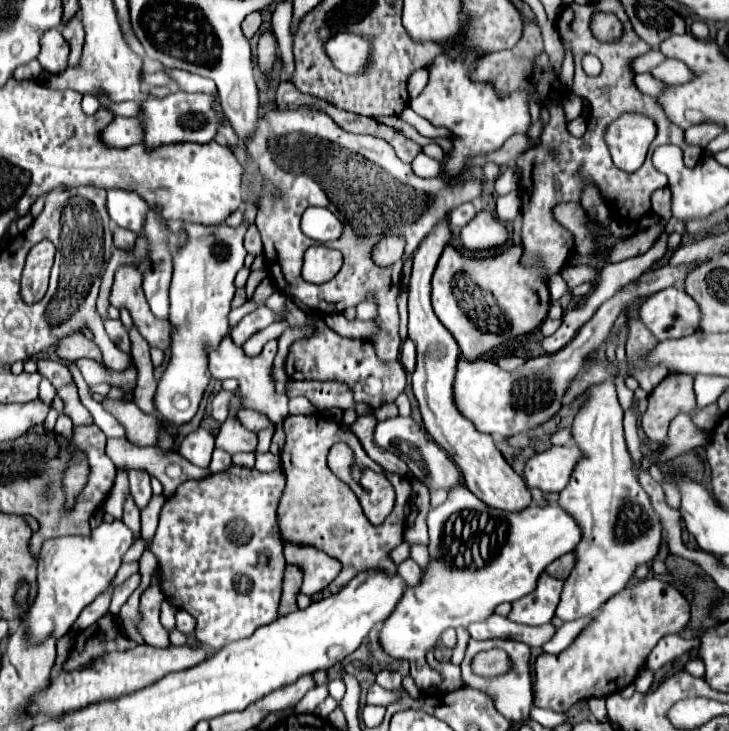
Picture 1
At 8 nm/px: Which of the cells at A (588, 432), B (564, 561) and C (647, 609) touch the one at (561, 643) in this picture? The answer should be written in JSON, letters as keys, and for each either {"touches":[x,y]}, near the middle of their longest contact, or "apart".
{"A":{"touches":[577,620]},"B":"apart","C":{"touches":[570,643]}}

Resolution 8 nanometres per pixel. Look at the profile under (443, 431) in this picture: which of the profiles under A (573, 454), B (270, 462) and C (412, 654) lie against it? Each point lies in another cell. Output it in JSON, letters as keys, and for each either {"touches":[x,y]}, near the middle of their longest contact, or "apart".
{"A":{"touches":[525,483]},"B":"apart","C":{"touches":[490,505]}}

